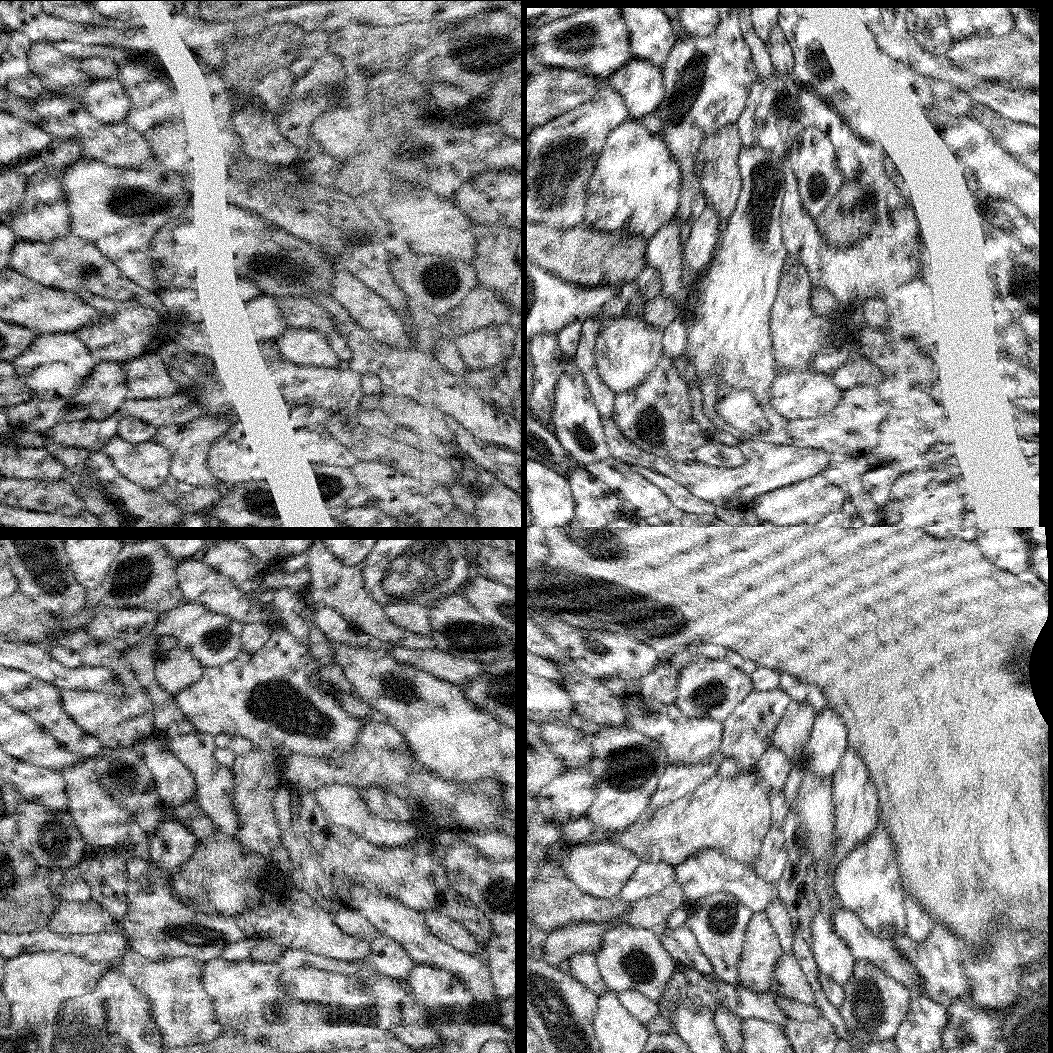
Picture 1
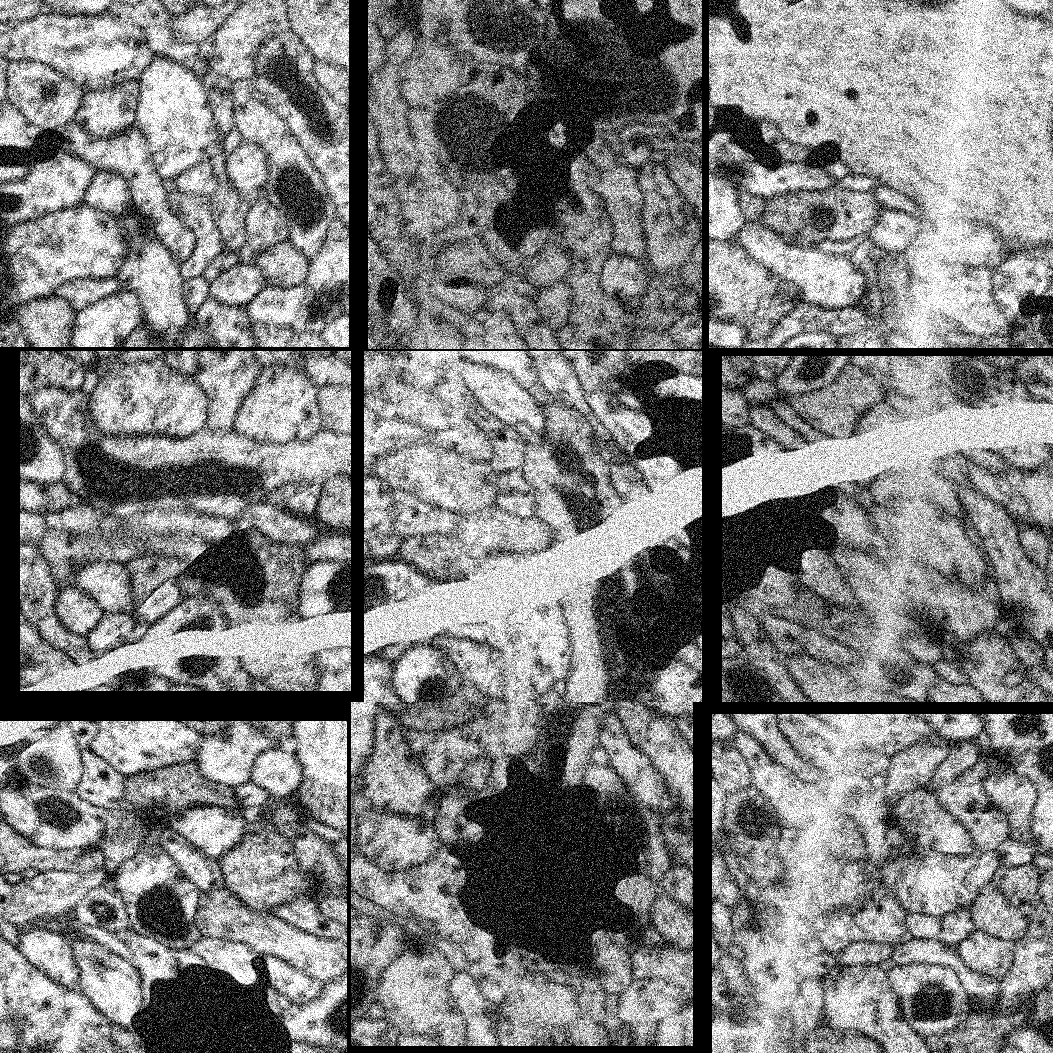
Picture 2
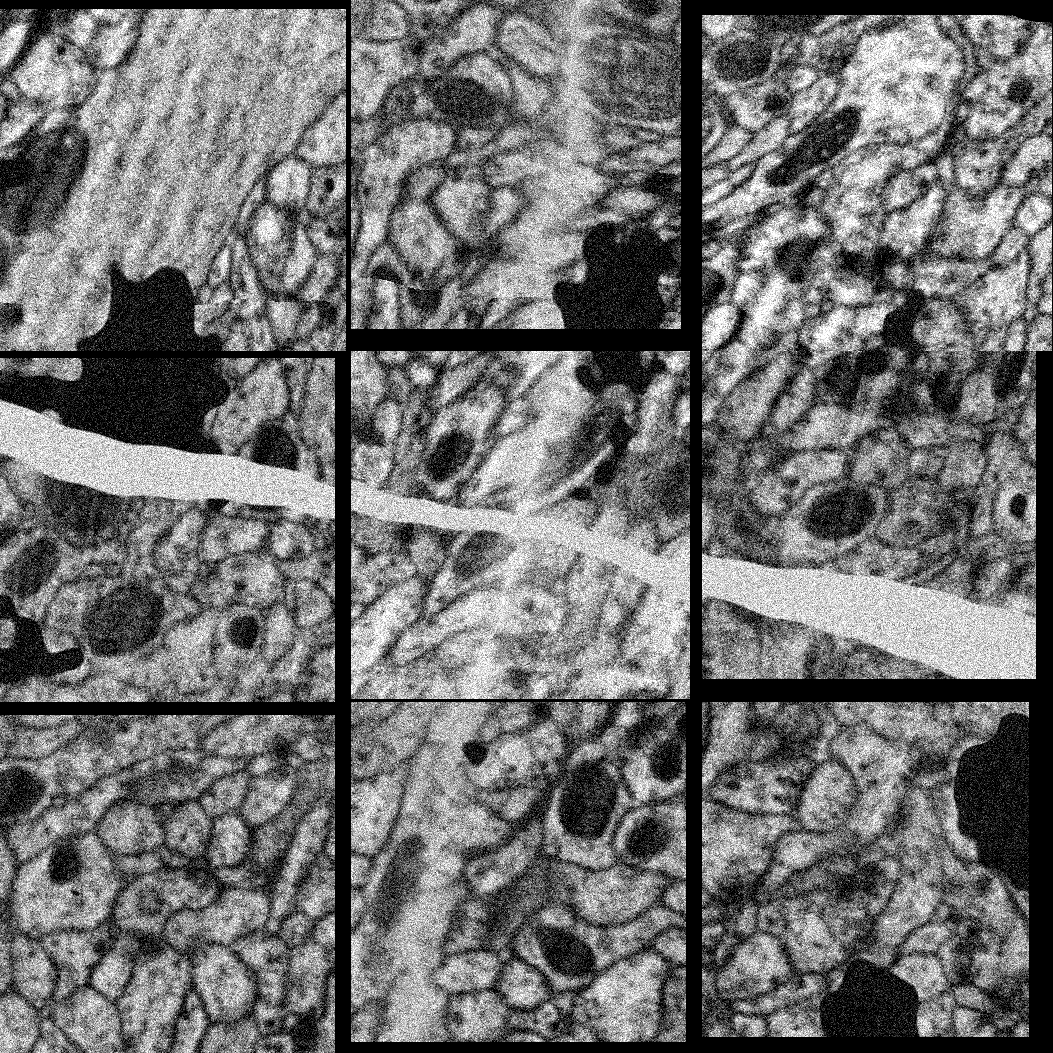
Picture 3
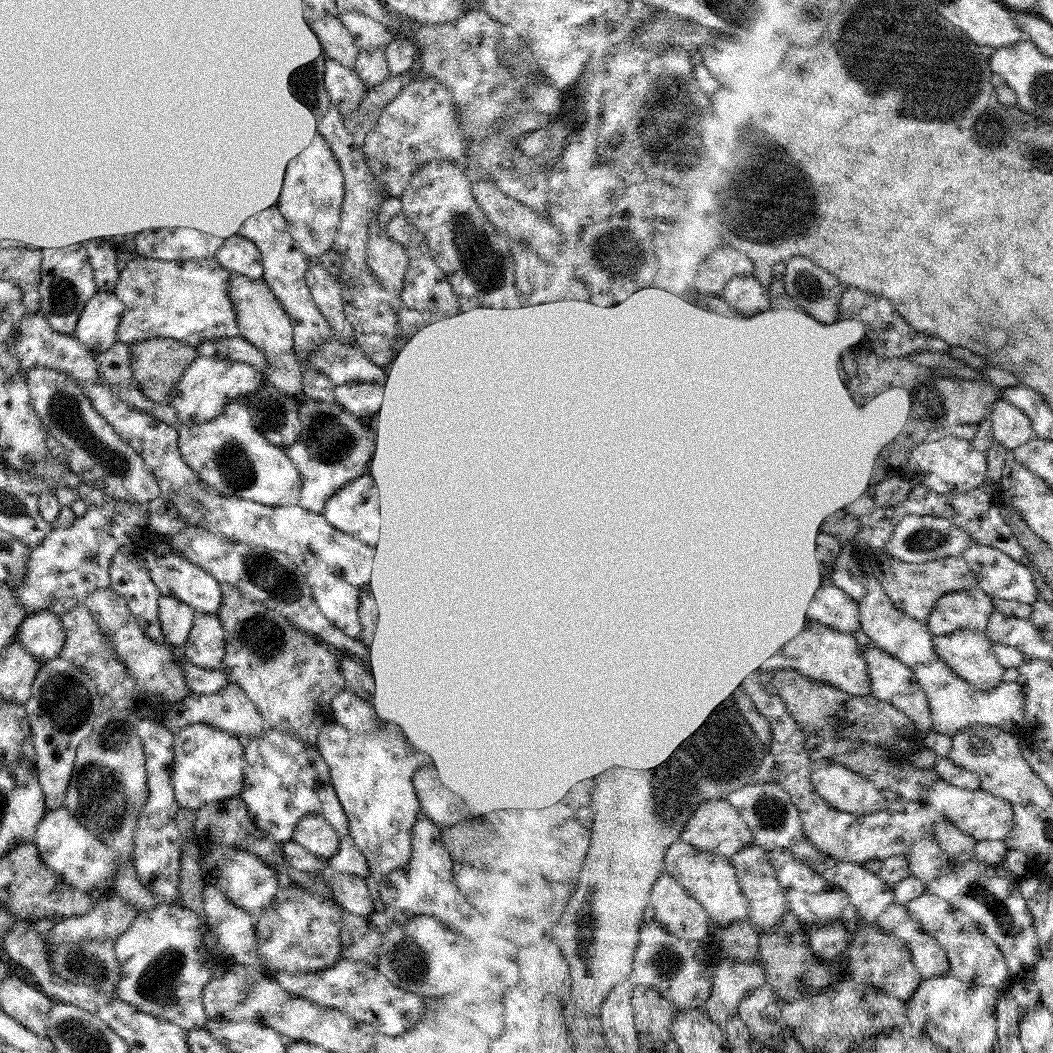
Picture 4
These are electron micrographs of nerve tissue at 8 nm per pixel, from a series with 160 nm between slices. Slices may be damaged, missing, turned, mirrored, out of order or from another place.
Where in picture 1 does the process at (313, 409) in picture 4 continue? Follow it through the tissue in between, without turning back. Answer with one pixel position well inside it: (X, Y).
(189, 441)

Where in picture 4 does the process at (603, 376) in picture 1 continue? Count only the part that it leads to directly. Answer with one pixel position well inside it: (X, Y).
(249, 882)

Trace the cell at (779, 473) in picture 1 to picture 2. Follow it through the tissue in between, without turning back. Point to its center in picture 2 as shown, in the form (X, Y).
(222, 916)

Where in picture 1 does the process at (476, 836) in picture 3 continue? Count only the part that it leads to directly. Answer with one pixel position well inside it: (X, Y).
(763, 15)

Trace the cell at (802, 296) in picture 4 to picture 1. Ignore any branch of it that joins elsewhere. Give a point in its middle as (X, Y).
(606, 654)

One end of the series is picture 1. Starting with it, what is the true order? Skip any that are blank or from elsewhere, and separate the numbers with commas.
1, 3, 2, 4

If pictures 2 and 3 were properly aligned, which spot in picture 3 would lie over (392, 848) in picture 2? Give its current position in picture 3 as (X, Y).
(819, 807)

